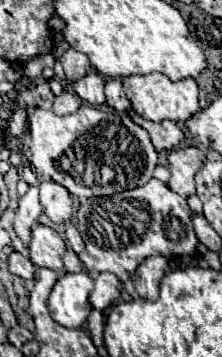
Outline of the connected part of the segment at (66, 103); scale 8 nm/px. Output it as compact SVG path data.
M64 90L60 96L56 96L52 110L54 110L56 114L72 114L72 112L76 112L80 106L82 106L80 96L74 94L74 92L70 92L70 90Z

